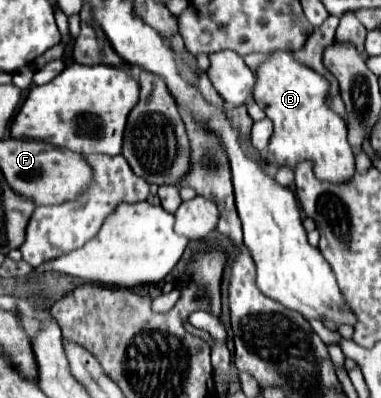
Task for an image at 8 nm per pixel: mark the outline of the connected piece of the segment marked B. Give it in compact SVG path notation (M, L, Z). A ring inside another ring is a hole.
M277 50L259 64L253 96L275 126L275 134L265 152L269 164L293 168L293 164L301 160L311 160L315 176L335 184L343 184L353 176L355 154L347 144L347 126L343 118L331 110L329 82L321 74L299 62L293 52Z

